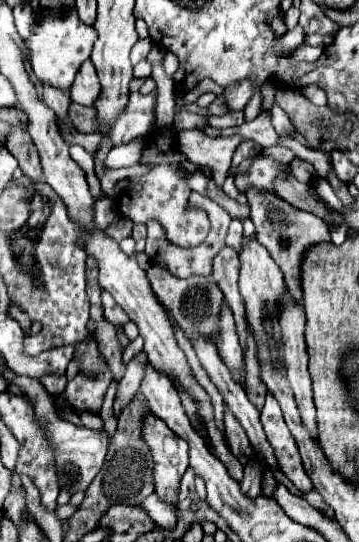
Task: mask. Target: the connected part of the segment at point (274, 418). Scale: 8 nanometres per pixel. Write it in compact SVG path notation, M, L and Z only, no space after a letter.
M269 393L265 399L265 407L261 411L261 421L263 429L267 433L267 439L271 441L275 455L279 455L279 465L283 473L289 477L289 481L299 489L299 491L311 491L311 479L307 477L307 471L303 469L303 461L299 455L297 441L291 437L291 431L287 429L281 407L277 405L275 397Z

